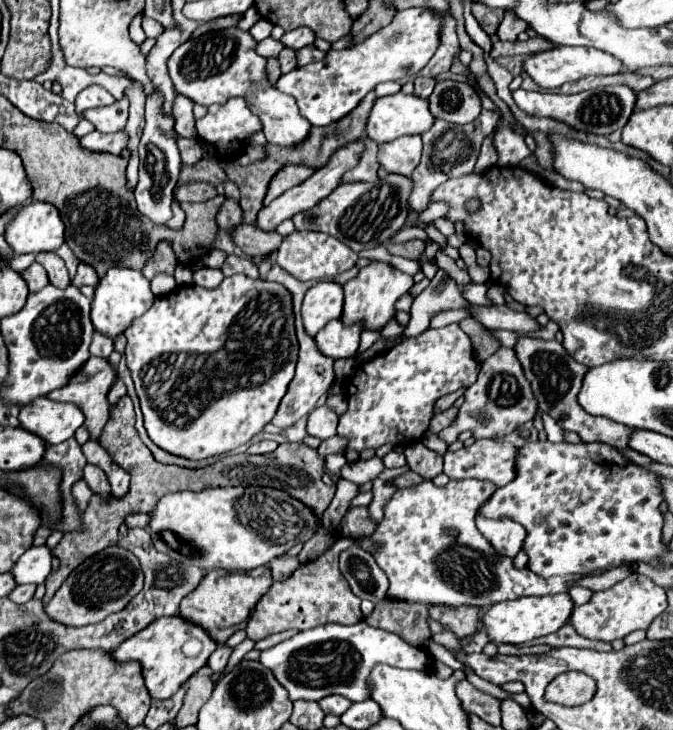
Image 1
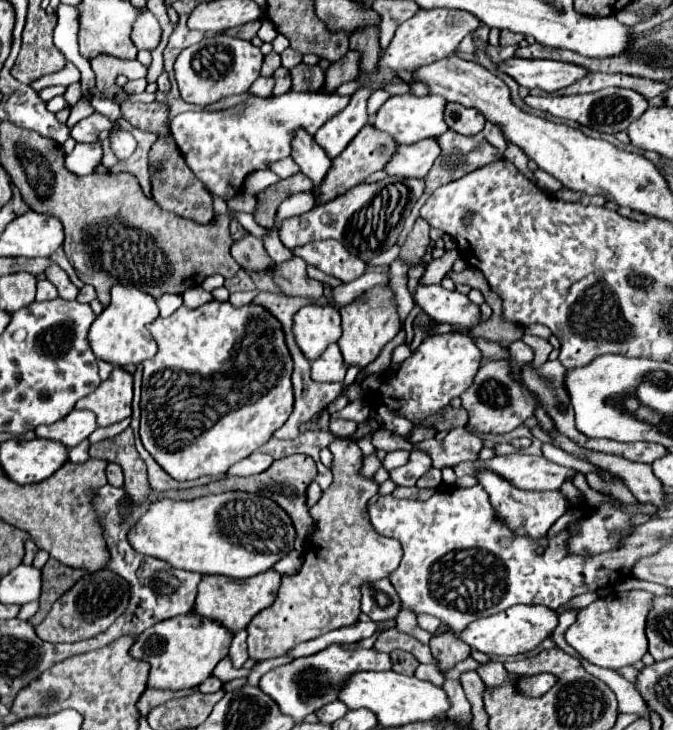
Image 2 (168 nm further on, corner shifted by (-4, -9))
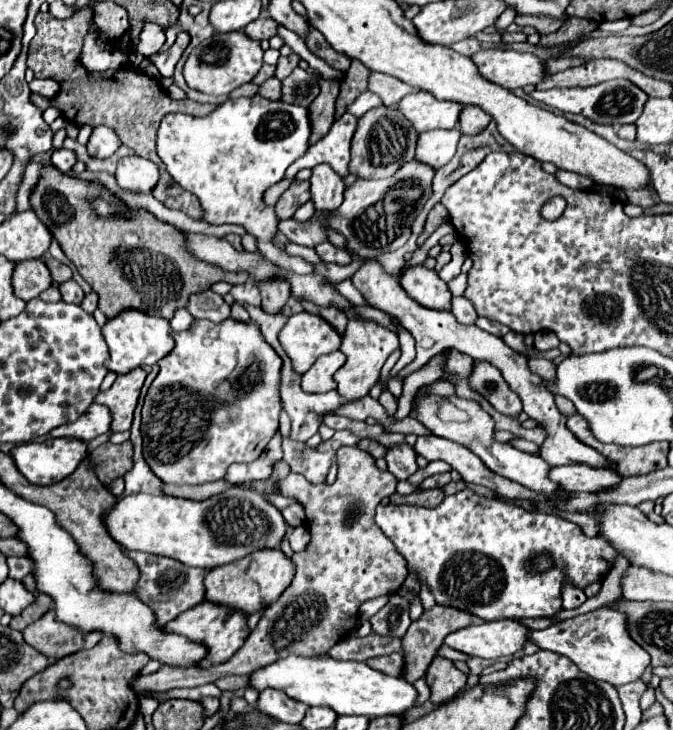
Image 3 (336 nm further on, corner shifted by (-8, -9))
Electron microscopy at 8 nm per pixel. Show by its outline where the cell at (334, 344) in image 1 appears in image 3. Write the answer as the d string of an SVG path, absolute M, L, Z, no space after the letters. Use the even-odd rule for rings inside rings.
M340 350L326 354L324 358L320 358L320 362L316 362L316 366L312 366L312 370L308 370L302 376L302 388L306 392L312 392L312 394L334 390L336 382L332 376L344 364L344 360L346 360L346 356Z

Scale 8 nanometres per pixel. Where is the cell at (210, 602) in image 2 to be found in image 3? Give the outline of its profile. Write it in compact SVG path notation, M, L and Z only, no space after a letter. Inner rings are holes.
M258 550L256 554L250 554L240 562L232 562L232 566L218 566L216 570L210 570L204 578L206 600L250 616L276 602L292 582L292 576L294 564L280 550Z

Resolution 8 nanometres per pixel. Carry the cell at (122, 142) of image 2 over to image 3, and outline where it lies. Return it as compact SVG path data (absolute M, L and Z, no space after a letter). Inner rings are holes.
M126 156L126 158L120 158L118 162L116 180L122 188L148 194L158 182L158 168L146 158Z

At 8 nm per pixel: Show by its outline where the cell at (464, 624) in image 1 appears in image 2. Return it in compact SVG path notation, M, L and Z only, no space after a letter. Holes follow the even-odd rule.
M442 632L432 636L430 648L432 656L436 658L436 666L442 674L470 656L470 648L462 640L458 640L454 632Z

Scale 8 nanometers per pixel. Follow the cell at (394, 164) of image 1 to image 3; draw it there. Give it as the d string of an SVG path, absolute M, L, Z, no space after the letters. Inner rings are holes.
M430 130L418 136L416 144L416 158L418 162L436 168L442 168L446 162L450 162L456 154L456 146L460 140L460 130Z

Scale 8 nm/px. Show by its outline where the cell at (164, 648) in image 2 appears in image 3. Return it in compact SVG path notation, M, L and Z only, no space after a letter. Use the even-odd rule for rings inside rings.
M200 602L198 606L182 612L178 618L174 618L172 622L168 622L164 626L164 630L168 634L180 634L180 636L186 636L190 642L198 642L198 644L204 644L208 648L208 654L204 660L200 660L198 668L210 668L210 666L216 666L216 664L222 664L226 662L228 658L234 656L234 652L238 648L242 648L244 640L248 638L250 630L246 626L246 616L242 612L232 612L230 608L226 606L218 606L218 604L210 604L210 602Z

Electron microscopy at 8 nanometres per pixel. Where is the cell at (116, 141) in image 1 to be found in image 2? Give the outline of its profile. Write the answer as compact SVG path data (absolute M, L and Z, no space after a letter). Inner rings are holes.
M76 144L74 150L64 156L64 166L74 174L84 176L92 174L100 160L102 160L100 144Z

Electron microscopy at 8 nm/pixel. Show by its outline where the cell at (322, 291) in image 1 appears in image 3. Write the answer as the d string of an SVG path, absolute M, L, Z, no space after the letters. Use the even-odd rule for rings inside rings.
M300 312L288 318L278 340L292 358L294 370L304 374L322 354L338 350L342 336L318 314Z

